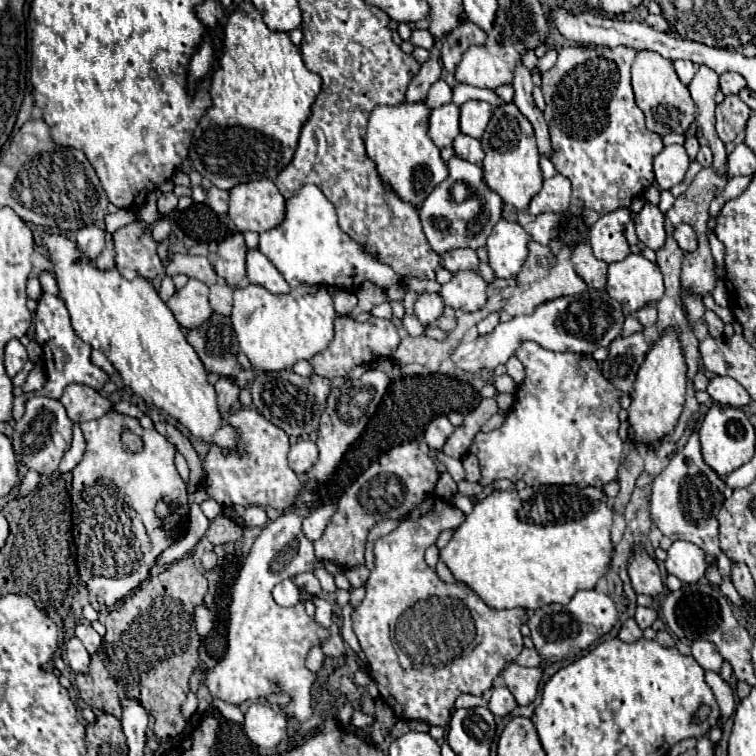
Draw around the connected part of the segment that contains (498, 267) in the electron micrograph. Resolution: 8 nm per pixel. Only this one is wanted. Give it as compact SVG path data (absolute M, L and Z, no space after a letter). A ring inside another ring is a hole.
M500 219L494 225L486 247L488 247L490 267L494 269L496 277L506 279L520 273L528 257L528 241L530 235L524 231L520 223Z

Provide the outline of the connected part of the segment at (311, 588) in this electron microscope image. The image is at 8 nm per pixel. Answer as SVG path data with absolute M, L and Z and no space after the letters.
M306 573L306 575L298 575L298 579L294 579L294 583L298 583L298 587L304 587L310 595L320 595L320 581L316 579L314 573Z

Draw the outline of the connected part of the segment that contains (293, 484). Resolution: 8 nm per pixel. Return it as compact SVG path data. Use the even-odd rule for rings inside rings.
M242 407L236 413L228 415L228 423L238 427L242 435L242 445L248 449L248 457L242 459L238 453L222 455L218 447L210 447L202 467L204 467L204 487L200 487L194 495L194 507L200 505L204 499L216 499L220 505L258 505L258 507L276 507L288 509L294 501L298 491L302 489L300 479L288 467L288 435L270 423L264 415L256 409Z

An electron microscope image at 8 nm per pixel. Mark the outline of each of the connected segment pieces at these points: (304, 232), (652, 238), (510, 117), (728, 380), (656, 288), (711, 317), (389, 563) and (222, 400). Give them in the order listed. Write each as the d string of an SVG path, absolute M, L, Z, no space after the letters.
M306 185L288 199L286 219L272 231L260 235L258 249L274 263L292 289L302 283L318 283L356 293L364 281L370 281L380 289L388 289L402 281L390 265L380 263L374 255L366 253L340 229L334 205L316 185Z
M646 203L642 207L642 211L636 215L636 233L638 233L638 239L654 251L658 251L664 245L666 241L664 213L658 209L658 205Z
M504 103L494 109L494 115L482 135L482 149L486 153L482 167L486 175L486 185L494 189L504 203L526 209L530 199L542 189L542 171L540 171L540 153L536 147L536 137L530 121L520 113L514 103Z
M714 377L714 379L710 379L710 385L708 385L706 391L722 407L724 405L744 407L750 401L748 399L748 391L736 379L732 379L732 377Z
M630 253L624 261L618 263L610 263L608 267L608 283L606 283L606 293L616 299L622 305L622 311L626 315L642 309L644 305L654 305L662 299L664 295L664 281L662 281L662 273L660 267L648 259L642 257L642 253L634 255Z
M706 311L704 321L708 323L712 337L722 337L722 333L724 333L724 323L722 323L722 319L720 319L714 311Z
M436 495L426 497L414 507L400 519L392 533L376 541L376 569L366 583L364 601L352 611L352 627L368 657L370 675L378 681L380 697L392 707L396 717L440 727L448 725L454 701L460 693L482 695L492 689L492 681L502 673L506 663L514 661L524 649L520 627L526 621L526 611L522 607L492 609L466 583L444 583L424 561L426 549L436 543L438 535L446 529L458 529L464 517L466 515L458 507Z
M220 377L220 381L214 387L216 387L216 393L218 393L218 405L222 407L222 413L228 413L230 405L240 395L240 385L230 377Z

